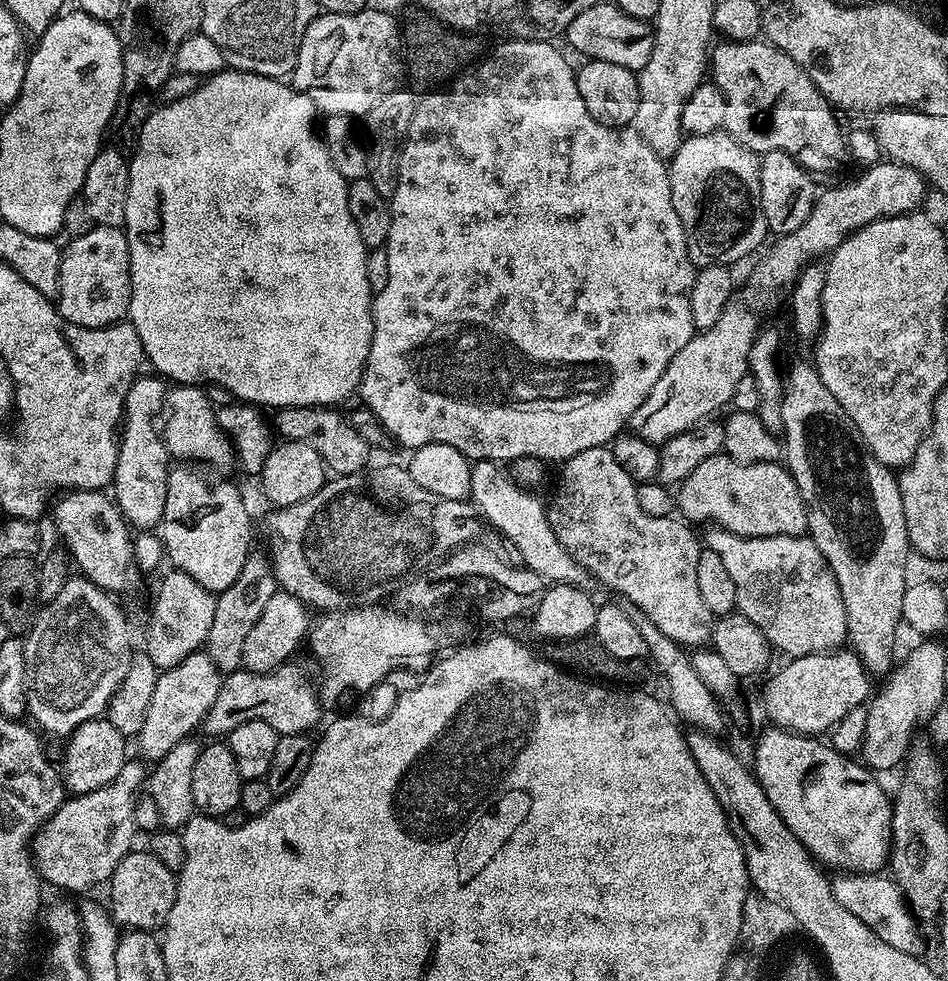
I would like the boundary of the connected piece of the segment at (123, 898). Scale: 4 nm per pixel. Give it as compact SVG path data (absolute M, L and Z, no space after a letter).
M147 850L127 852L118 862L110 883L107 885L107 903L110 905L110 915L121 929L134 932L155 933L163 929L166 918L170 918L170 909L174 906L176 897L177 873L166 870L158 858Z

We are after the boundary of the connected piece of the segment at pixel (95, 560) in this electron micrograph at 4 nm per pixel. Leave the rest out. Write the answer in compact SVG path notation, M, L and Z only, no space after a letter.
M68 490L63 493L64 496L60 501L57 499L51 505L50 517L56 523L56 532L64 539L63 547L66 549L67 555L70 557L71 563L78 567L79 575L87 576L90 582L94 582L103 592L109 594L117 594L116 592L130 592L142 579L139 568L136 565L136 556L132 545L133 537L128 537L130 533L130 525L125 520L124 515L120 513L116 507L115 499L111 495L105 494L103 491L81 492L79 490Z

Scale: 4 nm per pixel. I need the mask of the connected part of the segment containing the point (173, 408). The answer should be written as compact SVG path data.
M182 384L167 393L166 411L162 416L162 435L169 457L177 461L213 464L216 468L228 468L234 464L232 441L217 424L216 408L208 400L203 387Z

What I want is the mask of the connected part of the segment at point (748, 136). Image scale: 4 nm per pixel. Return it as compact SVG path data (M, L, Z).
M763 38L754 40L725 39L711 49L710 52L710 80L717 84L726 98L726 122L723 131L729 132L742 146L751 152L763 154L765 152L790 152L801 154L809 148L828 160L845 159L846 132L840 129L836 121L837 113L828 99L814 86L814 82L782 50L778 50Z

